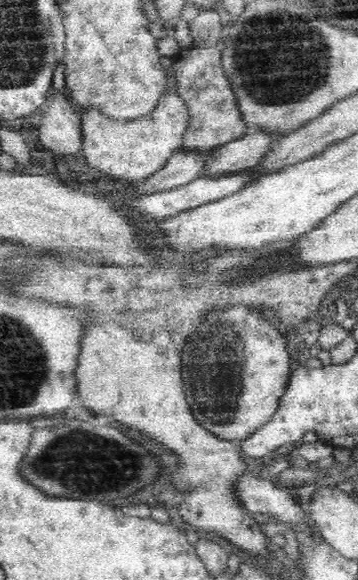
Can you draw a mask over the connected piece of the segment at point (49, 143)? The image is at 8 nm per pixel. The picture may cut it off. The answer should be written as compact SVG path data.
M52 83L45 95L41 112L40 127L37 132L42 149L50 150L64 157L81 152L81 126L78 114L63 93L57 93Z

